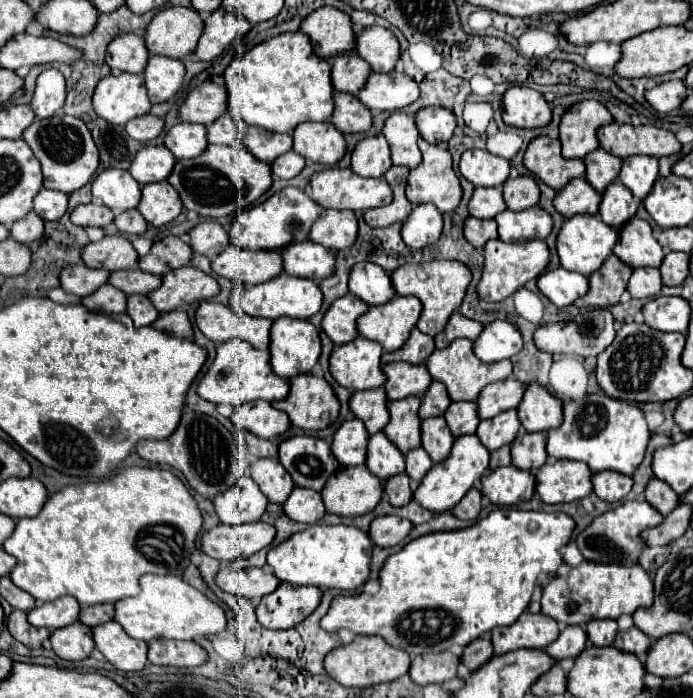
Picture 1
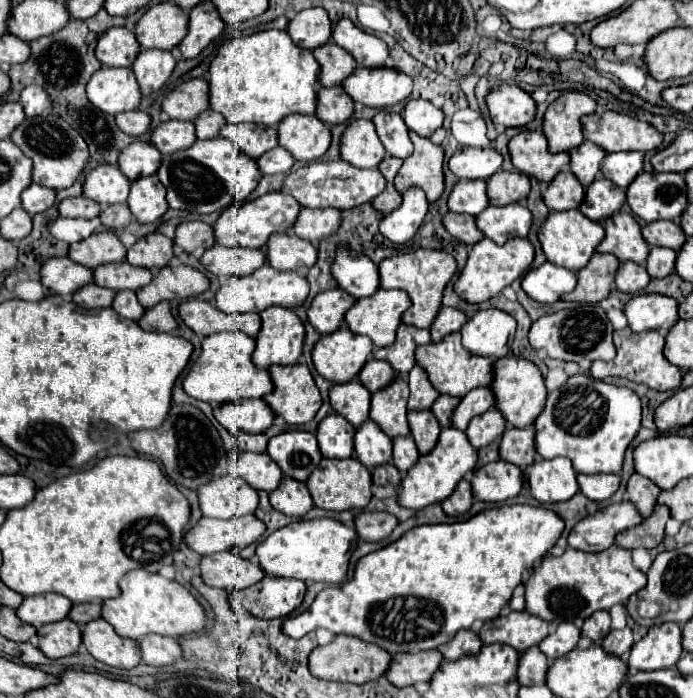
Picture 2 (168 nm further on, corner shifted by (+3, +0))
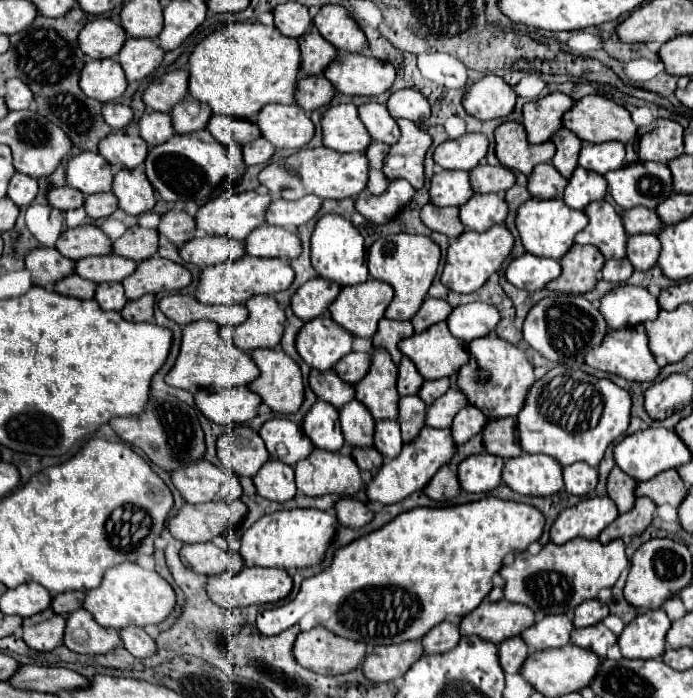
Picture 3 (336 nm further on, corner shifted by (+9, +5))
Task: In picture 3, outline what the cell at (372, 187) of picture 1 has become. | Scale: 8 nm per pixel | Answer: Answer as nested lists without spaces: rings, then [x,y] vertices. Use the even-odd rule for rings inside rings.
[[[318,147],[318,149],[300,149],[298,153],[268,163],[258,179],[264,187],[268,187],[272,197],[282,197],[282,199],[302,199],[304,195],[318,195],[320,199],[348,199],[356,197],[360,191],[366,189],[368,183],[368,159],[364,153],[338,153],[328,147]]]

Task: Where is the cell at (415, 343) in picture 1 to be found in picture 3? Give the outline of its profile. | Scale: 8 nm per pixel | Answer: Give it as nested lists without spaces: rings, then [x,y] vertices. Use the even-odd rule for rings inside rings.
[[[382,319],[378,323],[378,331],[372,337],[372,345],[378,349],[386,349],[392,357],[392,361],[398,365],[402,359],[402,353],[398,351],[398,343],[404,337],[412,337],[414,335],[414,327],[410,321],[394,321],[394,319]]]

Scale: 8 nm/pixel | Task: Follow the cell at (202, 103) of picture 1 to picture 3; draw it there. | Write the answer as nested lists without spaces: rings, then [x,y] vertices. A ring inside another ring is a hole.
[[[172,71],[158,79],[158,83],[150,83],[144,91],[144,103],[152,111],[170,113],[176,103],[180,103],[188,95],[188,71]]]

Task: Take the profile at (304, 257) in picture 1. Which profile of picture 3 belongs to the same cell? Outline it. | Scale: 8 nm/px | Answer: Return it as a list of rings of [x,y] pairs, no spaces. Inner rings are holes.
[[[264,223],[264,227],[256,227],[246,237],[246,253],[252,257],[278,257],[290,263],[290,259],[294,259],[298,251],[302,251],[298,235],[284,227]]]

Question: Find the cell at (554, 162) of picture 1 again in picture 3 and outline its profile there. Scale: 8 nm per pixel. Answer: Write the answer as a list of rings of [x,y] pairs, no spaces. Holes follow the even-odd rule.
[[[516,121],[502,123],[494,131],[494,137],[496,137],[496,157],[500,159],[500,163],[506,165],[508,169],[522,171],[524,175],[532,175],[538,163],[552,161],[556,151],[552,141],[542,145],[528,143],[524,125]]]

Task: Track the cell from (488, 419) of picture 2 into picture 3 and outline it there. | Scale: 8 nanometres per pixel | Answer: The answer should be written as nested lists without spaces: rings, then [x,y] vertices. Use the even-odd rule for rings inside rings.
[[[468,405],[464,407],[456,417],[454,423],[450,427],[454,441],[458,445],[464,445],[466,441],[470,441],[474,435],[482,433],[482,427],[486,425],[486,415],[482,411],[478,411],[478,407]]]

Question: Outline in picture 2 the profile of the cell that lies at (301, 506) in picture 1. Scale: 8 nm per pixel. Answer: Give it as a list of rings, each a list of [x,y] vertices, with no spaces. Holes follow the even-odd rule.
[[[286,476],[280,486],[270,492],[270,504],[288,516],[304,516],[312,508],[312,498],[304,482]]]

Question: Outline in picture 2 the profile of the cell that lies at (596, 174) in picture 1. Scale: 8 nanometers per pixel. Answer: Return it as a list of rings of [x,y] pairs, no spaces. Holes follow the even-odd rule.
[[[584,140],[580,146],[572,148],[568,152],[568,156],[570,156],[570,170],[572,170],[572,174],[586,188],[598,176],[598,172],[600,172],[600,160],[604,160],[606,152],[600,146]]]

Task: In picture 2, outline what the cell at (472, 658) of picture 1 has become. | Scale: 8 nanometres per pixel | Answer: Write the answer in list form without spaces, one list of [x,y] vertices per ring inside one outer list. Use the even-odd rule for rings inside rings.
[[[460,630],[456,632],[456,636],[442,644],[438,650],[442,652],[444,660],[458,660],[460,656],[468,656],[468,654],[476,654],[480,650],[480,638],[478,634],[474,634],[472,630]]]

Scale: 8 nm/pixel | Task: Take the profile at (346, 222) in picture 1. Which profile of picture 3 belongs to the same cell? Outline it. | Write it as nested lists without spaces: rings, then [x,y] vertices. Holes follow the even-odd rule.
[[[306,195],[298,201],[278,199],[270,203],[266,211],[266,221],[270,225],[296,229],[300,225],[306,225],[310,219],[314,219],[320,207],[322,207],[322,199],[318,199],[316,195]]]

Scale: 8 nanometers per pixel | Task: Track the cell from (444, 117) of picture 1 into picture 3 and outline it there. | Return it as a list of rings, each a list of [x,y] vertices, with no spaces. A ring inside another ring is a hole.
[[[402,89],[392,93],[386,107],[394,119],[410,119],[420,123],[430,117],[430,103],[418,89]]]

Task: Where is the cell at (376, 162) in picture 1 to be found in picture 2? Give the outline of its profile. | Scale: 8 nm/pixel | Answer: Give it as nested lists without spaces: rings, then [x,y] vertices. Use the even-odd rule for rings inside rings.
[[[350,120],[340,136],[342,160],[360,168],[376,168],[384,158],[384,146],[376,136],[374,124],[370,120]]]

